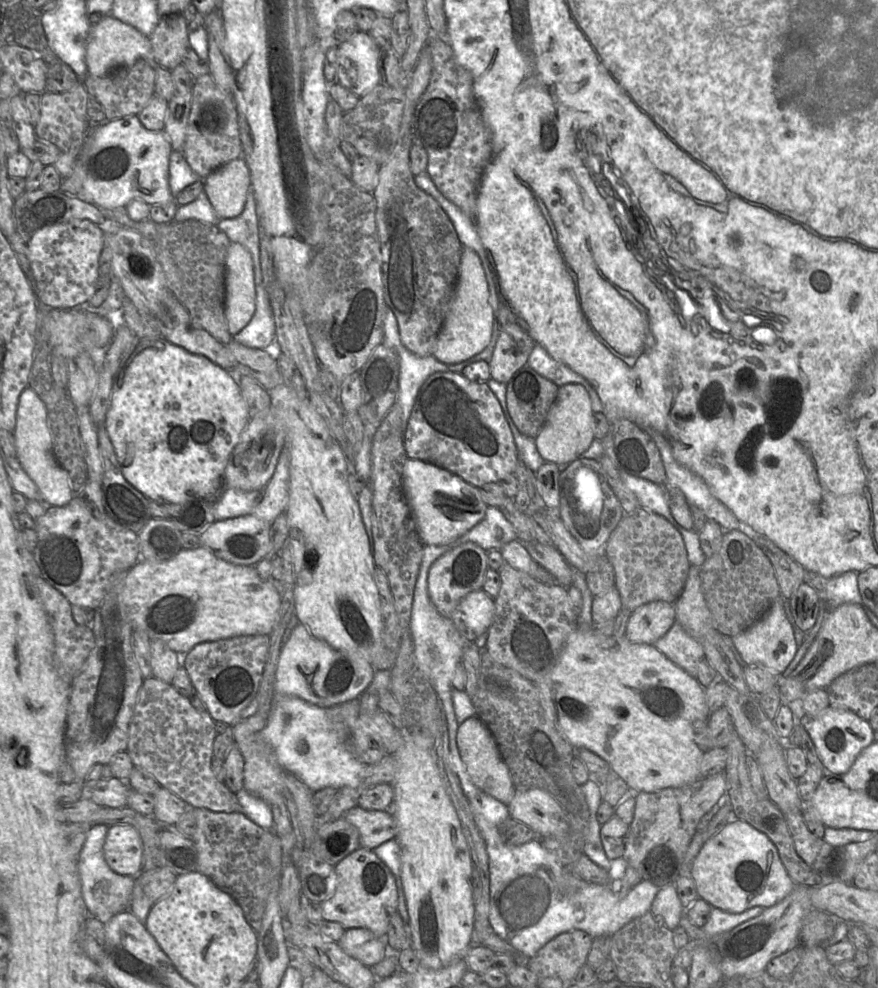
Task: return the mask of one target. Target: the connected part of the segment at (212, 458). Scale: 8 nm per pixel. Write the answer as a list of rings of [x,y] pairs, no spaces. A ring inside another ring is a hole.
[[[150,339],[153,342],[143,348],[133,351],[114,376],[110,405],[107,410],[104,425],[112,443],[116,458],[124,478],[135,489],[149,500],[163,500],[170,504],[182,504],[191,501],[205,502],[210,505],[217,503],[225,494],[228,487],[225,480],[225,468],[228,459],[239,441],[240,435],[249,421],[247,405],[241,395],[239,384],[229,372],[208,358],[191,353],[186,349],[161,339]]]

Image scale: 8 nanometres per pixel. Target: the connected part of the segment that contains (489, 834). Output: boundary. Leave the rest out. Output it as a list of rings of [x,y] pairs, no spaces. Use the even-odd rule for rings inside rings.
[[[453,703],[449,704],[449,713],[447,710],[444,718],[448,732],[449,764],[453,772],[457,775],[461,788],[470,802],[474,812],[475,823],[486,844],[490,876],[490,907],[488,918],[490,926],[499,937],[510,943],[524,956],[530,958],[547,942],[563,932],[583,930],[593,938],[601,935],[613,936],[613,934],[624,925],[650,911],[652,901],[660,889],[650,881],[641,880],[641,882],[632,887],[624,897],[617,896],[611,890],[610,883],[600,885],[581,881],[581,887],[576,893],[571,896],[565,896],[561,891],[561,877],[566,871],[566,867],[560,864],[554,854],[543,847],[539,837],[518,846],[505,844],[497,826],[510,818],[508,806],[479,789],[467,773],[457,746],[456,736],[459,723],[456,720]]]

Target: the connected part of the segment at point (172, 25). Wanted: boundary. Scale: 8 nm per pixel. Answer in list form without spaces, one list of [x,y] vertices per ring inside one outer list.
[[[182,15],[161,17],[149,36],[152,62],[168,70],[182,64],[190,48],[188,34],[188,23]]]

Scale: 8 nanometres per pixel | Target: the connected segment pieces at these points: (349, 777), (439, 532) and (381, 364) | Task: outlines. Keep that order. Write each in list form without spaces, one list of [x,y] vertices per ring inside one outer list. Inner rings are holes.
[[[274,695],[267,724],[260,733],[274,753],[277,763],[287,772],[298,777],[312,792],[326,787],[340,789],[345,786],[356,786],[360,782],[361,772],[368,766],[358,761],[347,748],[344,742],[343,717],[334,707],[323,708],[295,696]],[[300,741],[306,743],[306,753],[298,752],[297,744]]]
[[[406,459],[402,490],[424,546],[445,545],[465,534],[485,516],[487,505],[478,488],[451,472],[419,459]]]
[[[385,344],[378,345],[361,367],[358,413],[364,425],[378,427],[397,401],[399,368],[397,352]]]

